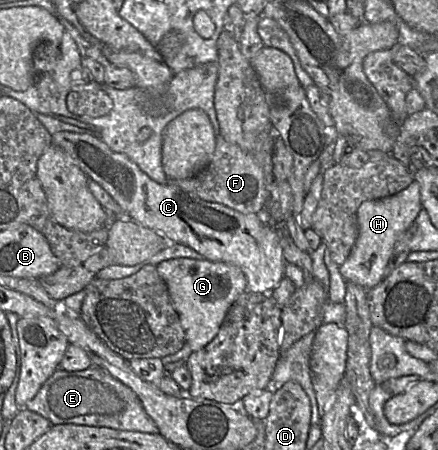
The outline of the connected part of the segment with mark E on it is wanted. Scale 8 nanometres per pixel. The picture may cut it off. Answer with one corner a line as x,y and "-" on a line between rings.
96,366
81,371
66,371
59,367
24,408
45,417
53,425
70,423
123,431
158,433
157,425
144,410
136,393

